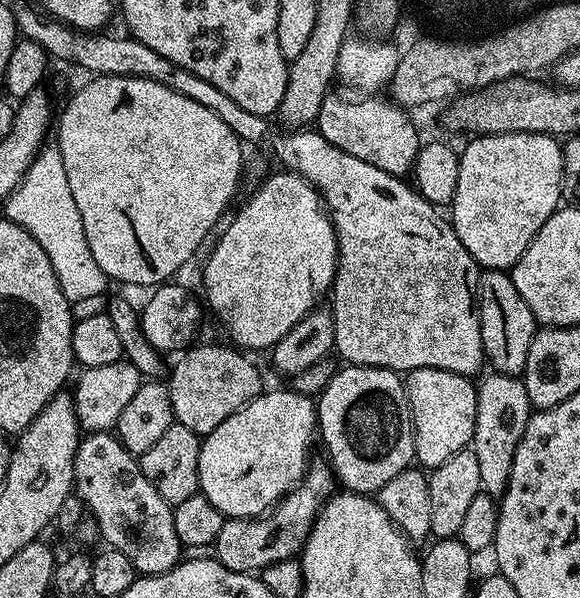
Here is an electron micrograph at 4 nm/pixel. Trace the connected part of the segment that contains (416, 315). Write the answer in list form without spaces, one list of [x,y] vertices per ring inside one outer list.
[[[296,129],[292,131],[292,135],[292,143],[288,143],[288,155],[292,155],[292,159],[288,159],[288,163],[292,163],[291,174],[302,176],[311,187],[315,187],[320,192],[320,198],[323,199],[327,213],[332,218],[332,227],[336,230],[336,280],[332,282],[330,292],[330,306],[334,317],[335,354],[337,356],[340,354],[344,358],[343,362],[348,365],[385,367],[397,373],[414,371],[417,367],[433,367],[469,377],[479,376],[480,366],[483,368],[486,363],[478,310],[478,288],[482,268],[466,249],[466,245],[462,245],[451,222],[444,220],[443,223],[440,220],[441,212],[433,204],[427,203],[420,196],[419,191],[409,184],[408,188],[401,176],[386,173],[382,169],[377,169],[375,165],[369,165],[367,161],[358,161],[358,157],[330,145],[330,141],[326,141],[326,137],[322,137],[319,131]]]

